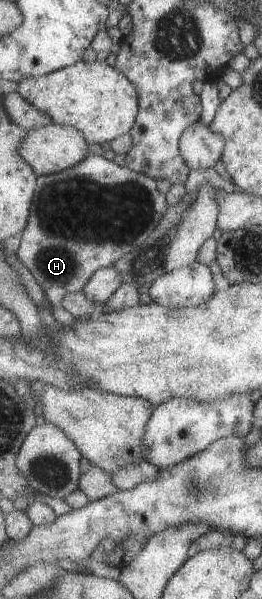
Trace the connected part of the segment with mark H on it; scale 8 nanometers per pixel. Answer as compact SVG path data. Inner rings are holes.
M89 154L78 166L38 176L29 224L22 233L17 256L44 291L51 310L55 310L55 321L68 327L75 322L74 316L64 309L62 299L70 293L84 291L85 284L98 271L111 267L121 256L144 244L161 223L169 206L166 194L157 190L155 178L135 172L129 166L117 166L102 156Z

